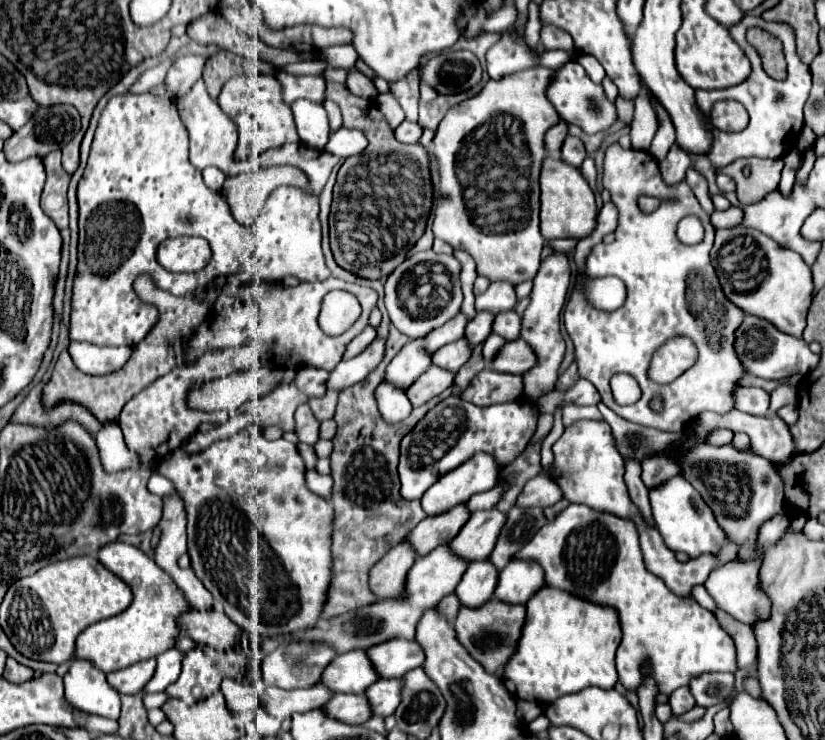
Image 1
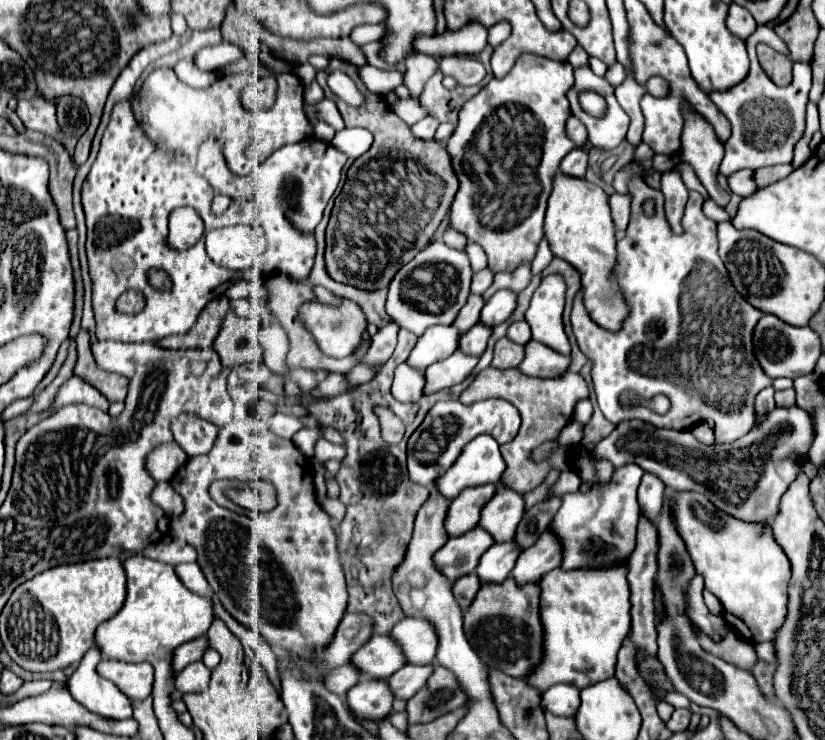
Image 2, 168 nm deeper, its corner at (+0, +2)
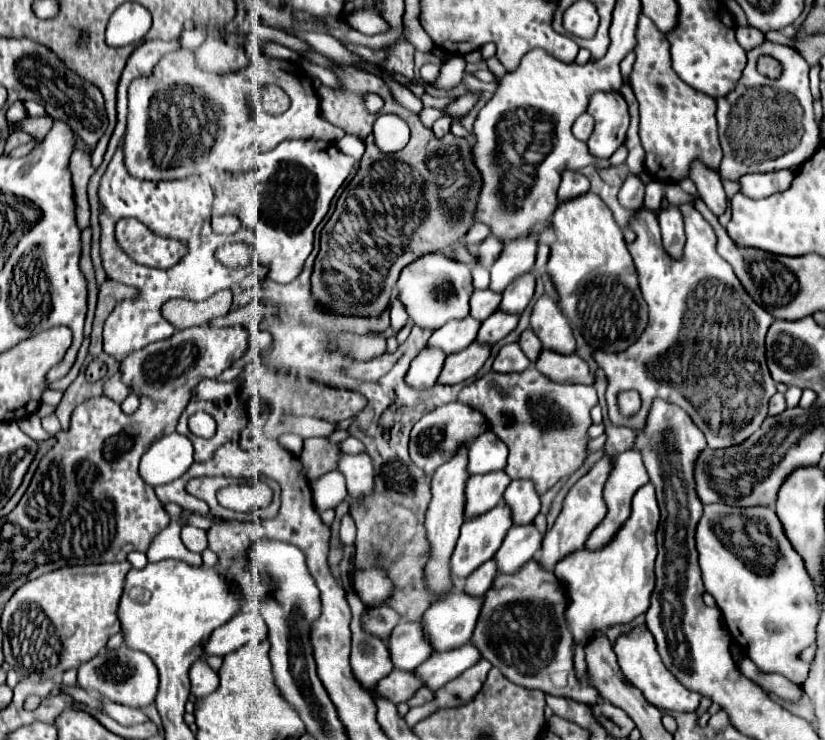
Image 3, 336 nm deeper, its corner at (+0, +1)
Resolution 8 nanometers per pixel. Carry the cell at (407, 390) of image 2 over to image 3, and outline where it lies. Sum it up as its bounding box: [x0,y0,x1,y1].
[405,349,445,391]

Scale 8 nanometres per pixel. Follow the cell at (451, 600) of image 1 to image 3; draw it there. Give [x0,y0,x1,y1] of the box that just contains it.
[463,561,497,597]

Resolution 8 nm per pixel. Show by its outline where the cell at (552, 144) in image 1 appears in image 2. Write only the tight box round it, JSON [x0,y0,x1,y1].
[567,116,587,144]

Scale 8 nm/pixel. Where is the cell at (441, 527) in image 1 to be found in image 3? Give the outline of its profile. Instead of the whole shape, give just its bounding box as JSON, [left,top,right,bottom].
[465,471,509,517]

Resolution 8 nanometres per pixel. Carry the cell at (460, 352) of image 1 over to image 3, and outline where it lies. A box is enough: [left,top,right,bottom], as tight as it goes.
[477,311,517,345]

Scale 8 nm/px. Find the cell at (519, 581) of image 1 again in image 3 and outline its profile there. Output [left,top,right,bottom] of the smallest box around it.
[537,455,611,571]

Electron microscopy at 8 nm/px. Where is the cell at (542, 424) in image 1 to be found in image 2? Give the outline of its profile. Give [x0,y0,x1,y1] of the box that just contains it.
[435,434,505,500]

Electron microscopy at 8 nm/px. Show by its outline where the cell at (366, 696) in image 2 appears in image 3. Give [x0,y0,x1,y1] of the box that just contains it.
[373,669,421,703]

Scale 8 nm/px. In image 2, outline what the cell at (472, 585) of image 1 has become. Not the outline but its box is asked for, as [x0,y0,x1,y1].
[475,540,521,584]

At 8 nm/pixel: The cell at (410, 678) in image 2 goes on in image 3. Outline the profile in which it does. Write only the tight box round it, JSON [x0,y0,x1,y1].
[413,643,481,691]

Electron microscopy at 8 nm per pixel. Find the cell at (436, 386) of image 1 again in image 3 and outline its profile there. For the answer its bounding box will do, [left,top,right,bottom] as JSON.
[437,343,491,385]

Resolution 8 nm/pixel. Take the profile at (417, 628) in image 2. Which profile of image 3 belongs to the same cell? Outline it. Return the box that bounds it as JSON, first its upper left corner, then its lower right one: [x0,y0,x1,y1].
[421,591,483,651]

